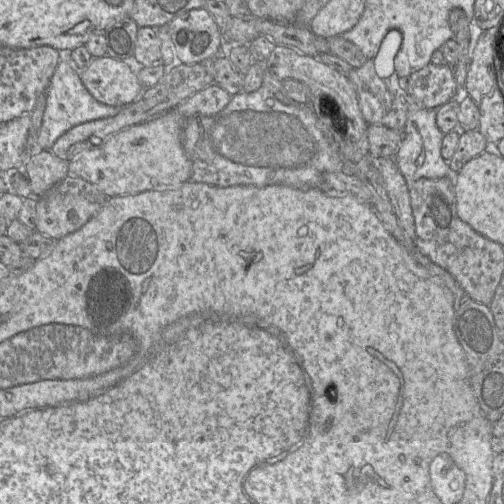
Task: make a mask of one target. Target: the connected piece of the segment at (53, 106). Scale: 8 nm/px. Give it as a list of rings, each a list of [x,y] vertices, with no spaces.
[[[71,50],[59,52],[60,62],[47,88],[46,106],[37,136],[37,144],[41,150],[50,150],[56,140],[71,128],[93,120],[112,117],[122,109],[97,101],[83,85],[79,71],[71,63]]]

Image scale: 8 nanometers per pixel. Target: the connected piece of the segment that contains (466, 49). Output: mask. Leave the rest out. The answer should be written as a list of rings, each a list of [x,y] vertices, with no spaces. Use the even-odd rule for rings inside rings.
[[[456,8],[450,13],[449,25],[453,33],[452,39],[457,41],[461,46],[460,60],[453,67],[453,71],[458,88],[463,89],[474,45],[483,31],[474,29],[473,19],[468,20],[461,8]]]

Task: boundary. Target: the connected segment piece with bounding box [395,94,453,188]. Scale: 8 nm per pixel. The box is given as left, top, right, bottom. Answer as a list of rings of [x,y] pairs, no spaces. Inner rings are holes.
[[[407,94],[407,121],[403,129],[402,143],[395,154],[396,164],[404,176],[408,188],[420,178],[440,179],[453,175],[449,168],[449,162],[441,155],[441,146],[444,133],[436,123],[438,108],[424,108],[421,104],[413,102]]]

